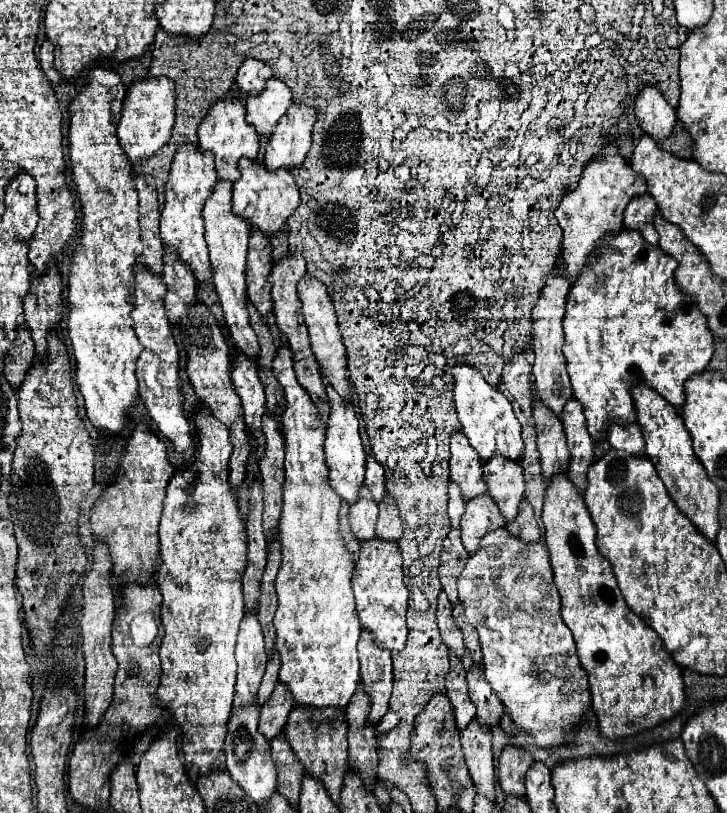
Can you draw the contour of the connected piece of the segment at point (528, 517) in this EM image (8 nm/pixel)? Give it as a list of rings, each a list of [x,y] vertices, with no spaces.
[[[520,501],[520,511],[518,511],[516,519],[506,525],[506,529],[514,537],[522,539],[524,543],[536,543],[540,539],[540,529],[538,529],[538,523],[534,519],[534,511],[528,505],[528,501]]]

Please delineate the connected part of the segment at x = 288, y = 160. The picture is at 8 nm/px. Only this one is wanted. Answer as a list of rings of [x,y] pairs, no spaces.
[[[296,103],[290,105],[288,113],[276,125],[276,131],[272,133],[266,147],[264,165],[268,171],[294,169],[302,165],[312,143],[314,121],[316,111],[312,107]]]

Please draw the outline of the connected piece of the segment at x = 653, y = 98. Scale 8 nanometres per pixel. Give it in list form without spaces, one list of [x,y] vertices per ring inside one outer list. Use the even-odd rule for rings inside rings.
[[[652,85],[644,87],[638,93],[634,115],[640,123],[640,129],[646,135],[650,135],[656,143],[662,143],[664,139],[668,139],[668,135],[676,125],[676,111],[666,103],[662,93]]]

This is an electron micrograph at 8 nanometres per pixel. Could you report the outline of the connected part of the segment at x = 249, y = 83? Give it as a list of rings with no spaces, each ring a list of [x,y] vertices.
[[[246,59],[240,69],[238,69],[238,77],[236,77],[236,85],[240,89],[240,93],[244,97],[264,91],[266,81],[272,77],[272,69],[268,63],[258,61],[258,59]]]

